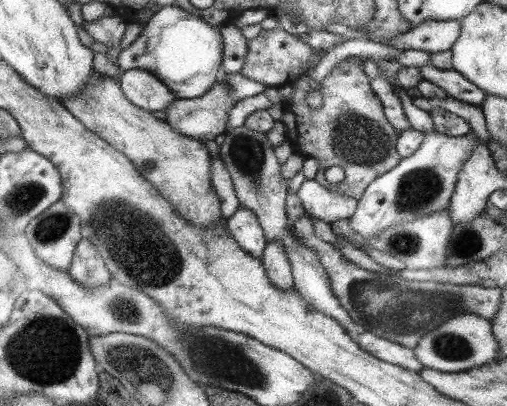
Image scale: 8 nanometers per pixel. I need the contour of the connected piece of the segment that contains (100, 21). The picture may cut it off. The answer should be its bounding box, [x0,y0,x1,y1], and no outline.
[80,16,125,64]

